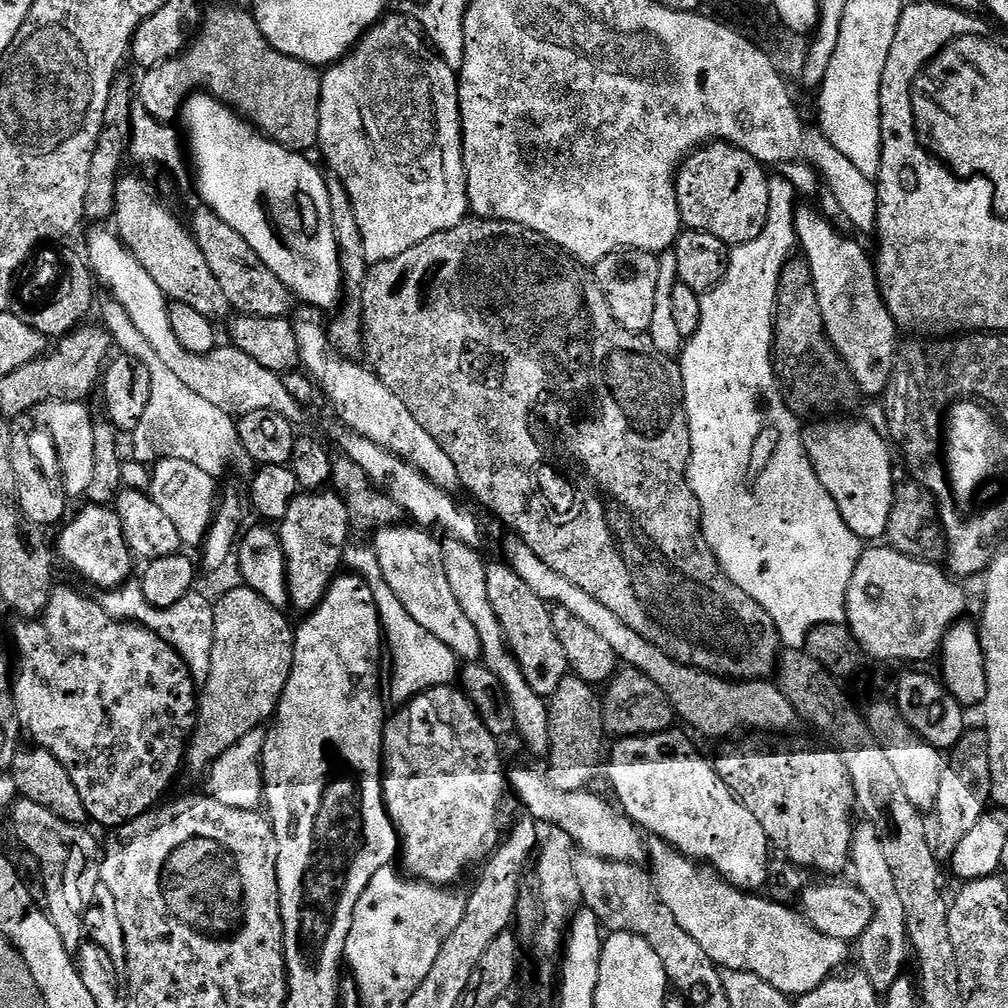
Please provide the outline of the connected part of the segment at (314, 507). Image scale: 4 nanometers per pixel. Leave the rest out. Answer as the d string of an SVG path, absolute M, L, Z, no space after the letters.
M331 490L305 491L297 495L296 501L286 510L286 518L279 521L278 535L280 545L284 551L284 567L288 574L288 595L291 607L301 608L301 613L307 614L317 608L328 593L328 587L336 579L340 568L340 548L348 544L348 528L350 517L348 515L348 501L339 491Z

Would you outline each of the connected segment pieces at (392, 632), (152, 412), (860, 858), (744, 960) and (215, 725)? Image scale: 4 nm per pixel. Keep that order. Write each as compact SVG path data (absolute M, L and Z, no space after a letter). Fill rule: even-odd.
M371 555L368 560L358 565L354 570L367 582L372 601L379 611L380 624L384 628L387 653L389 657L392 656L389 673L390 688L387 687L386 690L391 701L393 698L395 705L402 706L429 688L451 685L459 675L459 657L434 634L430 634L429 631L410 618L405 607L402 606L402 602L398 600L398 596L390 584L386 582L376 555ZM408 664L412 664L412 668L408 668ZM401 665L404 665L404 676L400 676Z
M103 299L98 306L98 314L100 312L102 316L101 323L107 328L115 345L121 348L121 353L135 356L136 360L146 366L146 370L150 370L150 403L130 436L133 459L147 466L159 459L188 461L211 477L223 479L242 448L235 417L212 405L186 385L186 382L181 381L178 374L159 357L150 340L134 326L126 308L118 301L107 299Z
M870 822L857 823L852 834L851 871L856 871L855 887L866 894L872 903L872 921L860 935L859 967L870 978L877 993L883 994L910 964L910 945L908 943L908 923L902 910L902 898L894 886L894 874L886 862L886 850L880 832Z
M653 839L647 845L646 856L652 859L650 875L656 893L670 906L678 926L710 954L717 966L758 974L789 998L806 995L845 967L849 945L819 932L787 903L735 888L715 868L685 856L667 840Z
M232 588L215 601L216 630L210 674L198 696L196 728L186 753L187 771L207 773L230 746L242 742L250 730L271 721L290 678L296 638L285 613L253 588Z

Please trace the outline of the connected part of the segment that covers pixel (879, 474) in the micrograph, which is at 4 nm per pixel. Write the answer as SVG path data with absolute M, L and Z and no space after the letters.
M844 418L839 422L812 422L803 429L804 451L822 486L840 508L842 518L851 532L862 542L876 542L890 528L892 520L892 456L888 453L889 441L879 436L868 424L859 424L856 418Z

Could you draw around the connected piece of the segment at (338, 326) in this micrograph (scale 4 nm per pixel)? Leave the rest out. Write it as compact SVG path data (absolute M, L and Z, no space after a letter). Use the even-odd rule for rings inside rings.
M332 178L328 180L328 193L332 203L332 221L336 231L336 241L340 251L340 269L344 275L342 289L342 307L340 314L326 331L337 352L346 360L359 361L360 355L366 352L366 329L364 327L364 290L368 282L369 262L366 258L366 246L362 242L362 226L358 226L358 218L354 214L354 206L346 186ZM344 308L344 309L343 309Z

